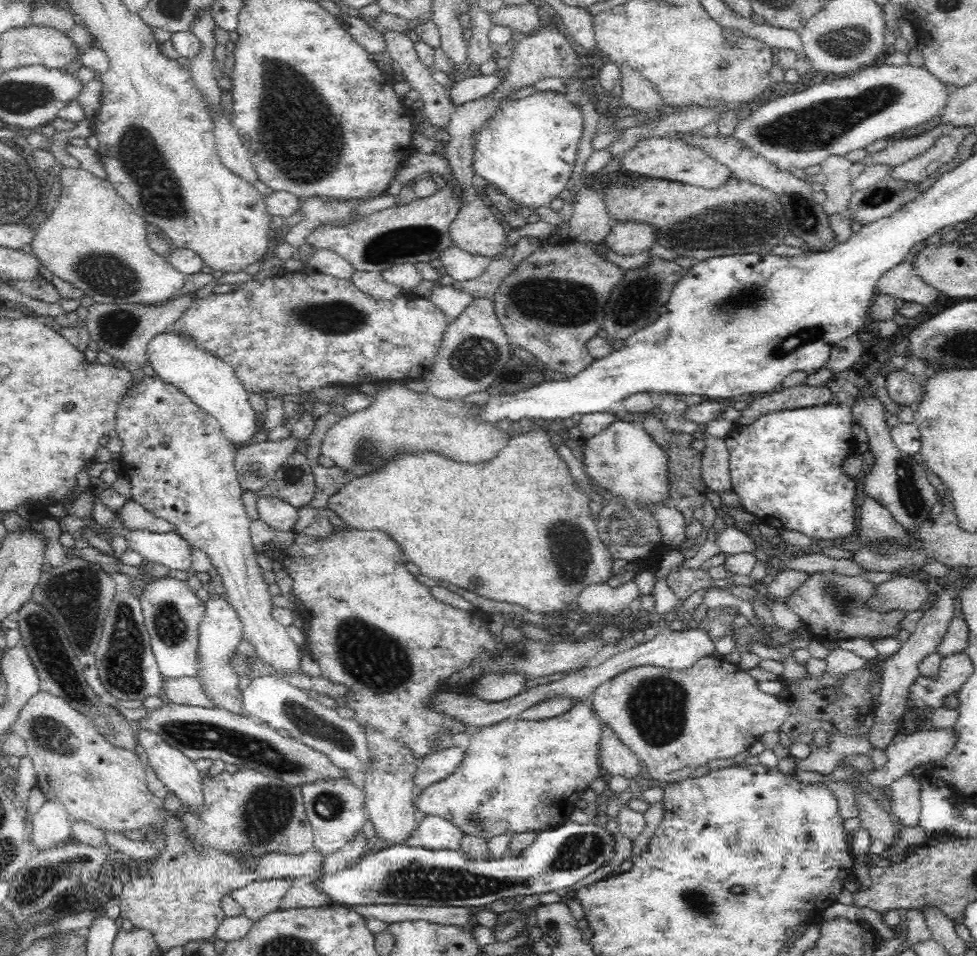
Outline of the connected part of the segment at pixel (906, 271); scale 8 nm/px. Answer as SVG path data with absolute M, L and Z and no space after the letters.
M905 260L876 280L874 292L924 306L934 303L939 296L939 291L926 284Z

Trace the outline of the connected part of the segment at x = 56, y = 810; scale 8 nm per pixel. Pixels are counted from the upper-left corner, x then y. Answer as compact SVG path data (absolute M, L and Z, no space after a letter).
M47 798L33 815L33 831L30 834L33 848L39 850L63 844L70 838L70 826L64 803Z

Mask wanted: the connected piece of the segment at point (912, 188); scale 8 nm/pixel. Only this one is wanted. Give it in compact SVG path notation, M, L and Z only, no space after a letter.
M890 175L868 188L857 189L847 213L852 213L862 224L868 224L917 201L924 194L920 190L922 182L908 182Z

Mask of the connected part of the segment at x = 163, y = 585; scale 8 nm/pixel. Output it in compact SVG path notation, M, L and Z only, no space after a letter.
M166 578L154 585L148 585L143 590L143 595L139 596L139 601L152 655L162 678L194 677L198 616L204 610L201 600L185 582Z

